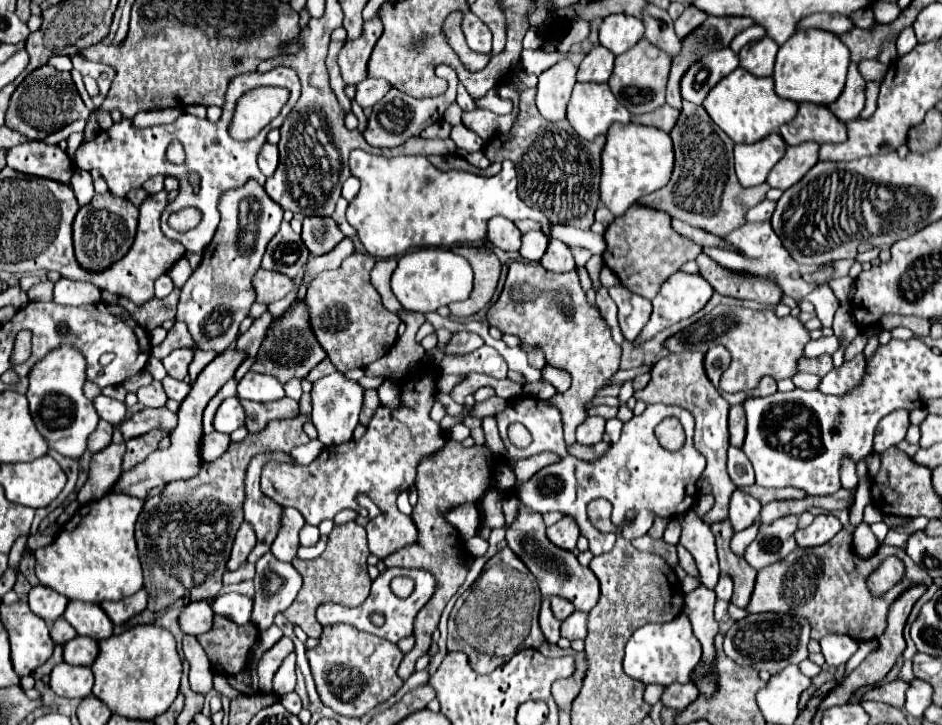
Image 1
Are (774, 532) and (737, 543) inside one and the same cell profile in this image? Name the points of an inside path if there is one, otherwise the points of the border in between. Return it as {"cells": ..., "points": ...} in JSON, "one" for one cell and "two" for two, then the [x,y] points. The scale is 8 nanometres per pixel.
{"cells":"two","points":[[744,556],[746,548],[755,540],[755,537],[757,537],[759,529],[761,528],[762,524]]}

